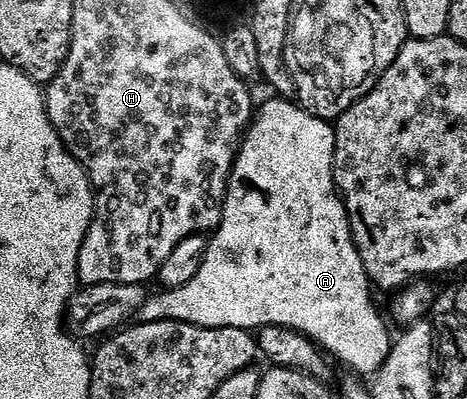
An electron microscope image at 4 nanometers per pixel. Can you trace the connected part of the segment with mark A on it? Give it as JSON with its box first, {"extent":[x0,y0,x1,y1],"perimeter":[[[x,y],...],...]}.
{"extent":[136,99,391,375],"perimeter":[[[274,99],[265,106],[256,110],[255,116],[242,140],[241,150],[237,153],[237,161],[233,165],[233,174],[229,177],[229,192],[225,195],[225,207],[221,211],[221,224],[208,238],[209,246],[205,252],[203,267],[199,267],[199,275],[191,279],[178,289],[160,291],[154,295],[146,296],[143,304],[137,308],[136,320],[142,325],[155,323],[156,321],[182,321],[188,325],[198,325],[204,329],[248,329],[260,331],[266,325],[278,325],[299,331],[305,337],[316,341],[318,346],[330,358],[338,357],[343,364],[357,375],[376,374],[383,362],[389,357],[391,348],[391,336],[385,326],[383,318],[377,314],[373,306],[373,297],[369,294],[371,282],[369,273],[363,267],[359,251],[353,242],[353,236],[349,230],[349,217],[345,213],[345,203],[341,200],[333,184],[333,156],[335,155],[335,129],[326,118],[316,117],[301,108],[300,104],[292,100]]]}

